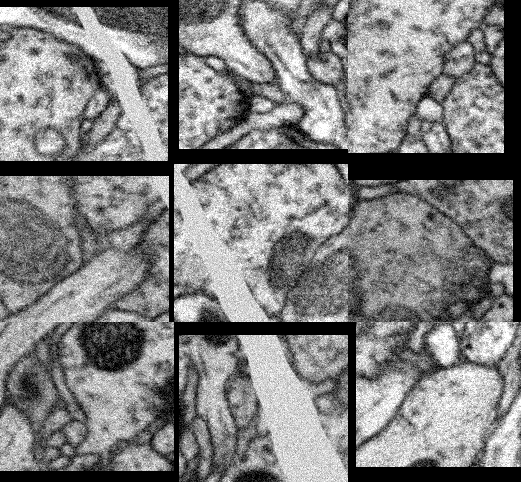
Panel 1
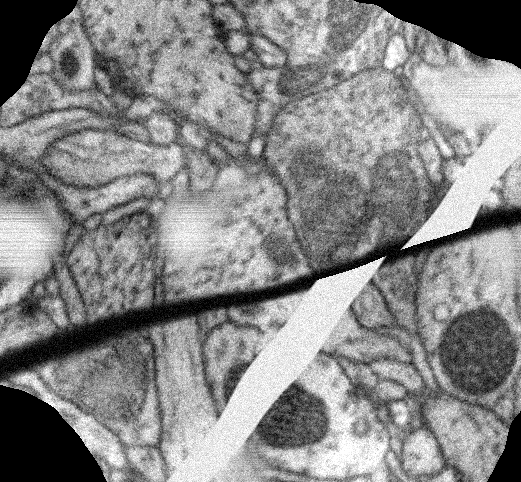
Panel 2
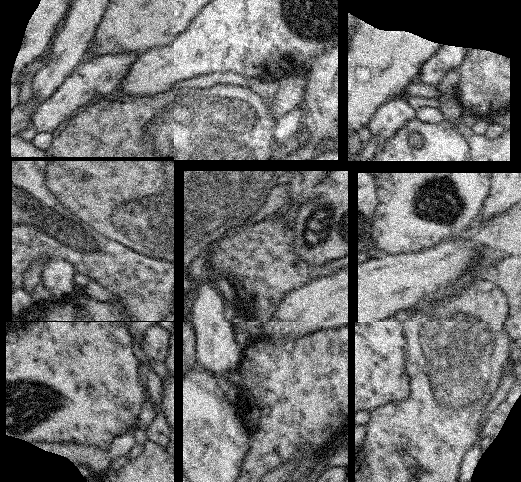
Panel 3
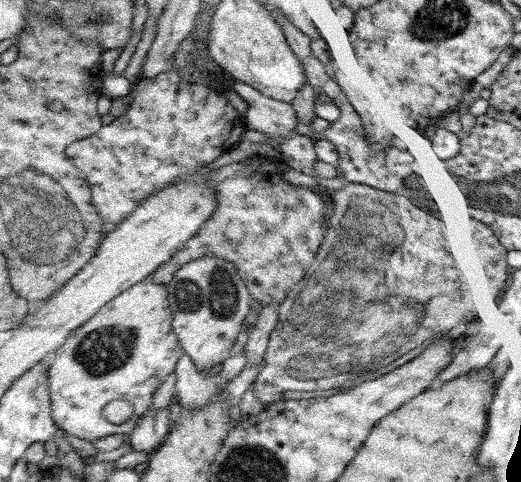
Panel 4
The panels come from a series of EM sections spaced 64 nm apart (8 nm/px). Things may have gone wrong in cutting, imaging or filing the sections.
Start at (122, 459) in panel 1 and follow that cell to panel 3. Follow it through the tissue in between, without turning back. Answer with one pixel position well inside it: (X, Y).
(446, 56)

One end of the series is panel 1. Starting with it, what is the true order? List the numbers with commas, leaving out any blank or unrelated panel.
1, 2, 4, 3

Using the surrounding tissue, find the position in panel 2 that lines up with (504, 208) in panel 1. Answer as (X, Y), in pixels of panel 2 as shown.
(343, 36)

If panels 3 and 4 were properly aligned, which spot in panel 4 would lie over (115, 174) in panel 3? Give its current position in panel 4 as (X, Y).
(429, 266)

